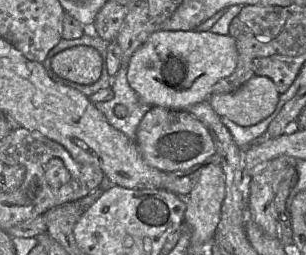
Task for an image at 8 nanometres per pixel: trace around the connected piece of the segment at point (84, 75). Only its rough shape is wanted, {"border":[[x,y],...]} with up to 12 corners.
{"border":[[79,45],[54,55],[63,79],[90,85],[101,76],[95,48]]}

